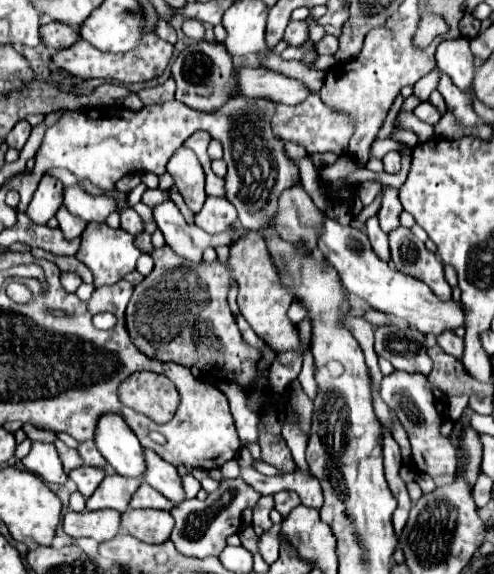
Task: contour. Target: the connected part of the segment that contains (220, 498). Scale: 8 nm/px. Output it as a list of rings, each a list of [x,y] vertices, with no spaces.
[[[241,478],[221,480],[219,488],[207,496],[207,500],[183,500],[171,510],[171,516],[175,518],[173,528],[173,544],[175,548],[185,556],[219,556],[223,552],[225,538],[231,534],[237,534],[241,528],[241,512],[245,508],[253,508],[255,502],[261,498],[261,494],[251,488]]]

